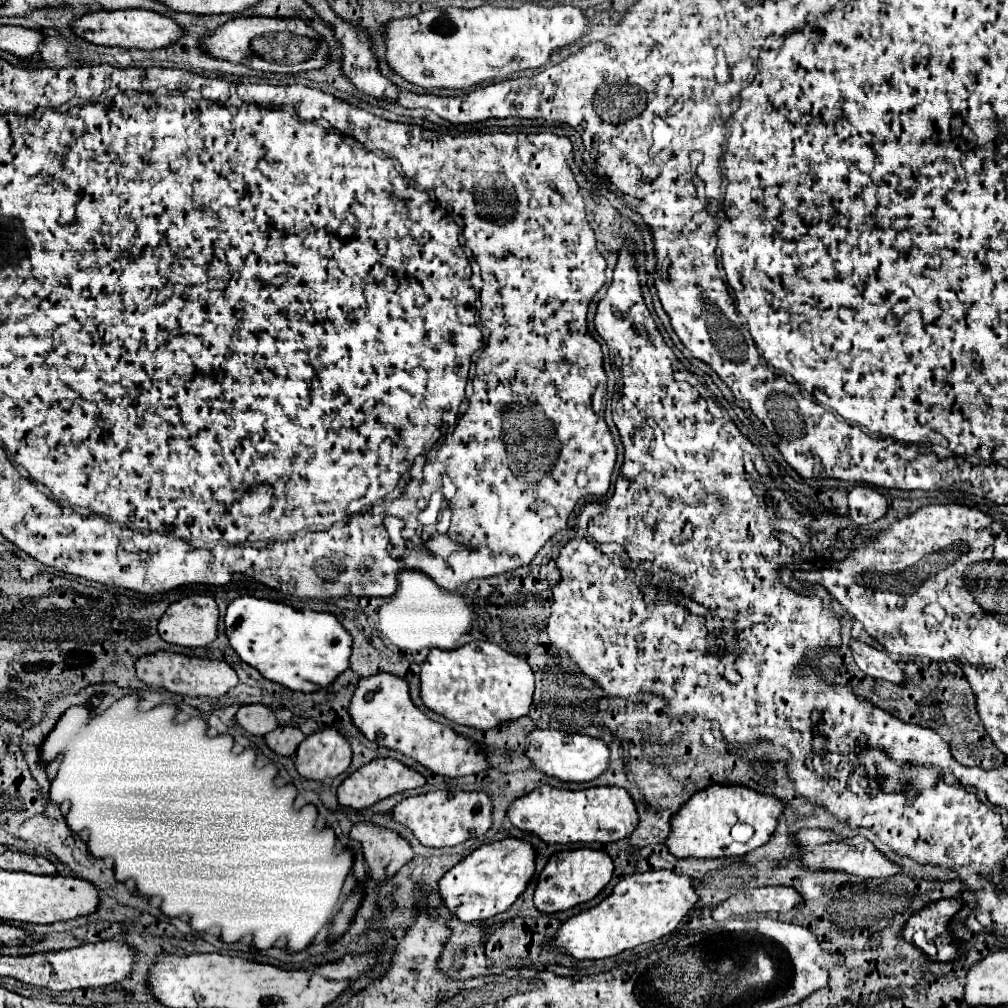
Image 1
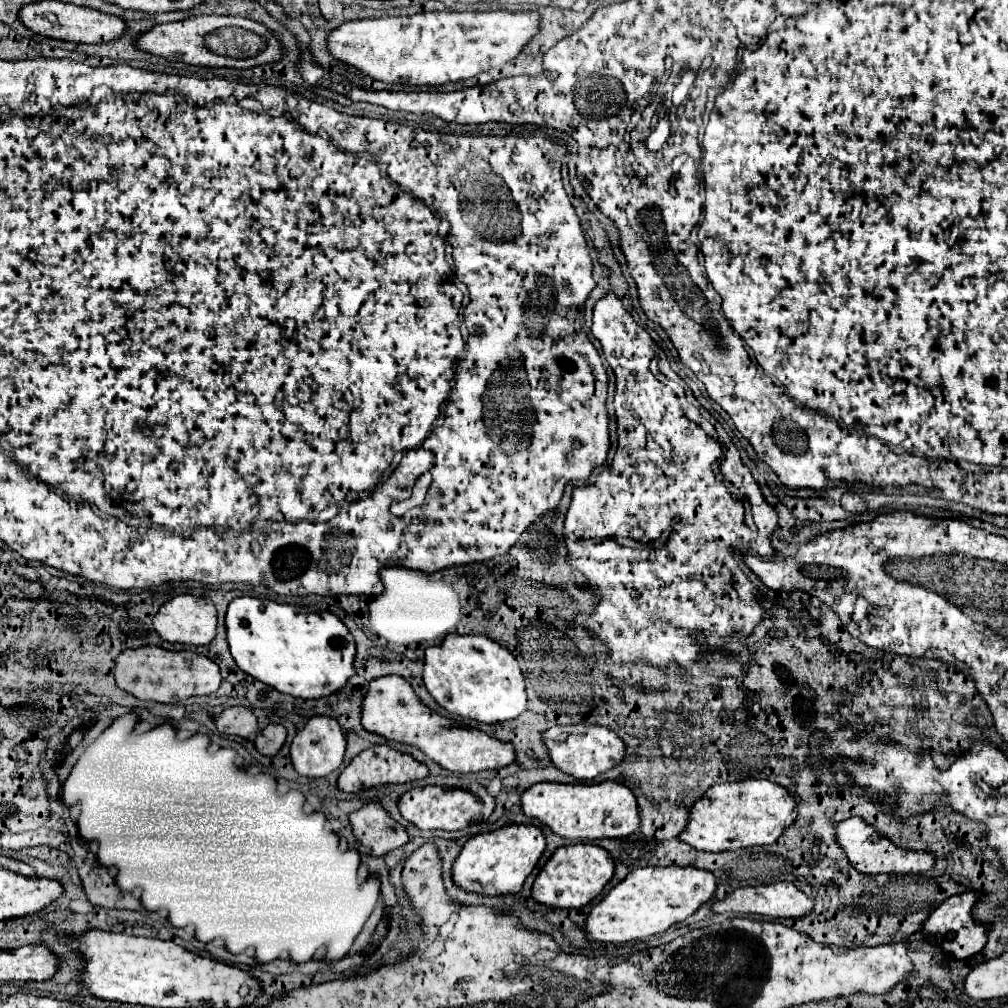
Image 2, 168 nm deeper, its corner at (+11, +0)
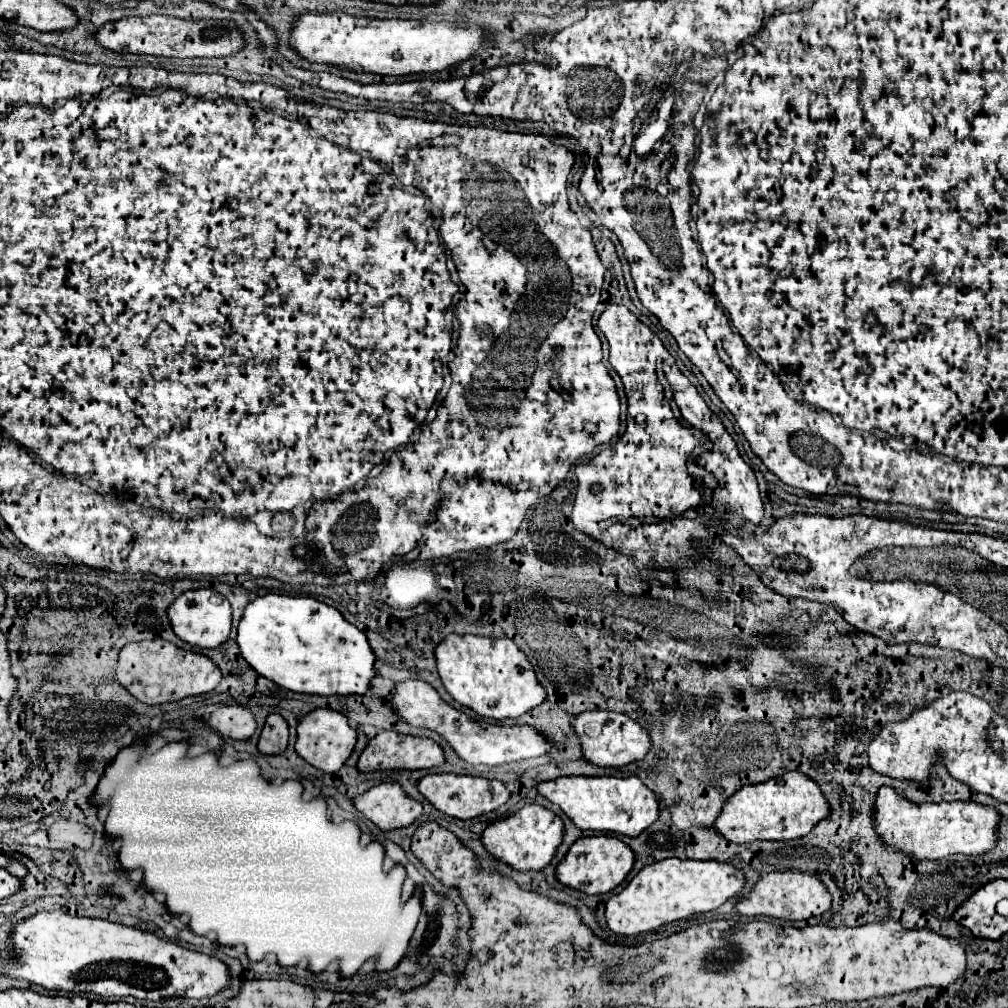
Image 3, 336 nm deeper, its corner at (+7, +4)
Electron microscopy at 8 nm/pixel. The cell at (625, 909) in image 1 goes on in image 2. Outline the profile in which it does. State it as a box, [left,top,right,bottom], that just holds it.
[583,866,715,944]

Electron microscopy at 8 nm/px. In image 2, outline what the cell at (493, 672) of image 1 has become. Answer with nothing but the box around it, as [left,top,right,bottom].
[423,634,525,724]

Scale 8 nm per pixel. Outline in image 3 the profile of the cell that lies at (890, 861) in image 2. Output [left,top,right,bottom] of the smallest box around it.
[875,786,999,860]

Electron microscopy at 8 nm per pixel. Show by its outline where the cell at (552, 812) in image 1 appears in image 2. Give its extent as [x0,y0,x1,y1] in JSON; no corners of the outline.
[521,782,639,840]

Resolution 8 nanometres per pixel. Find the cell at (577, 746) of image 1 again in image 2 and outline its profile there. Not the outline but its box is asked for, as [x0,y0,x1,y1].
[543,724,625,780]

